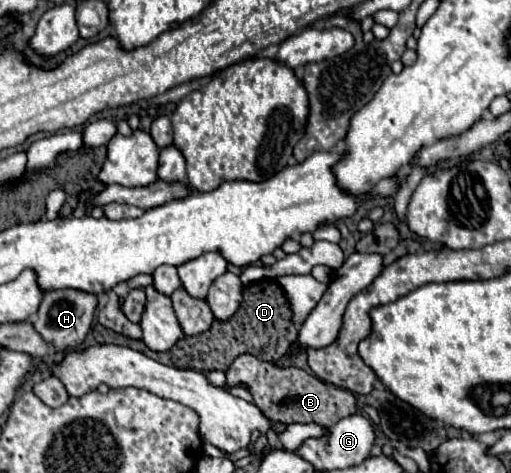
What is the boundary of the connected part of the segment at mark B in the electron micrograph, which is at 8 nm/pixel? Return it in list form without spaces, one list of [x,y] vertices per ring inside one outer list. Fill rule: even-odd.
[[[239,355],[229,371],[227,371],[227,383],[229,385],[239,385],[245,383],[249,393],[253,395],[255,407],[269,419],[273,421],[283,421],[283,423],[317,423],[323,427],[329,427],[337,423],[343,417],[349,417],[355,413],[355,397],[349,391],[343,391],[333,385],[321,383],[315,375],[309,375],[303,369],[297,367],[277,367],[275,363],[261,361],[253,355]],[[283,377],[291,377],[291,385],[283,387]]]

